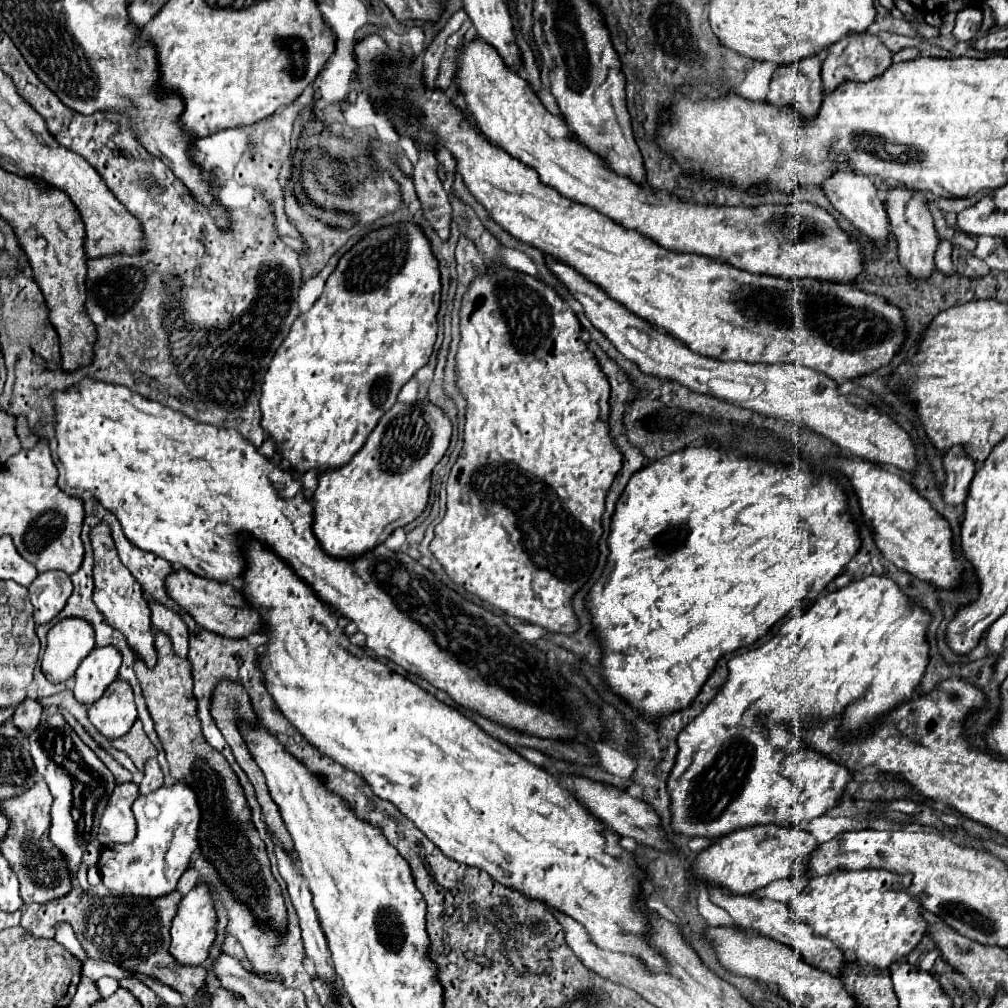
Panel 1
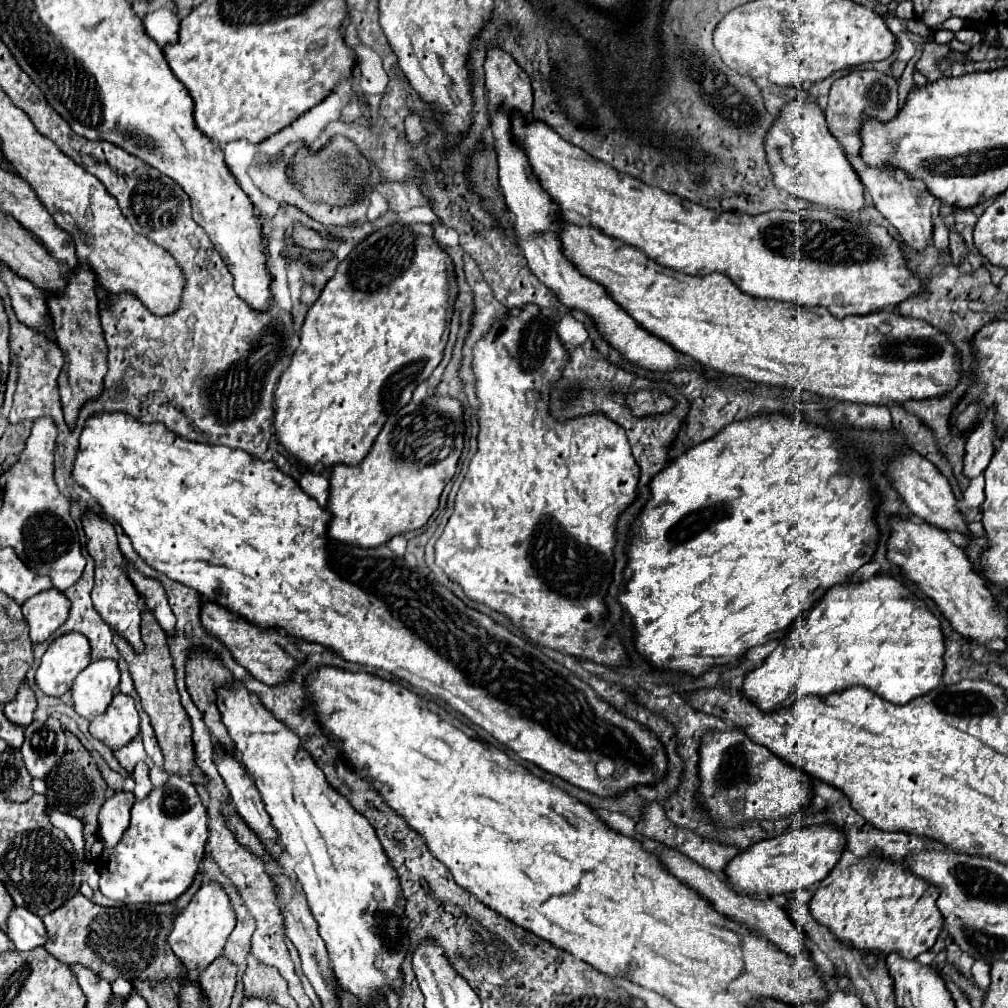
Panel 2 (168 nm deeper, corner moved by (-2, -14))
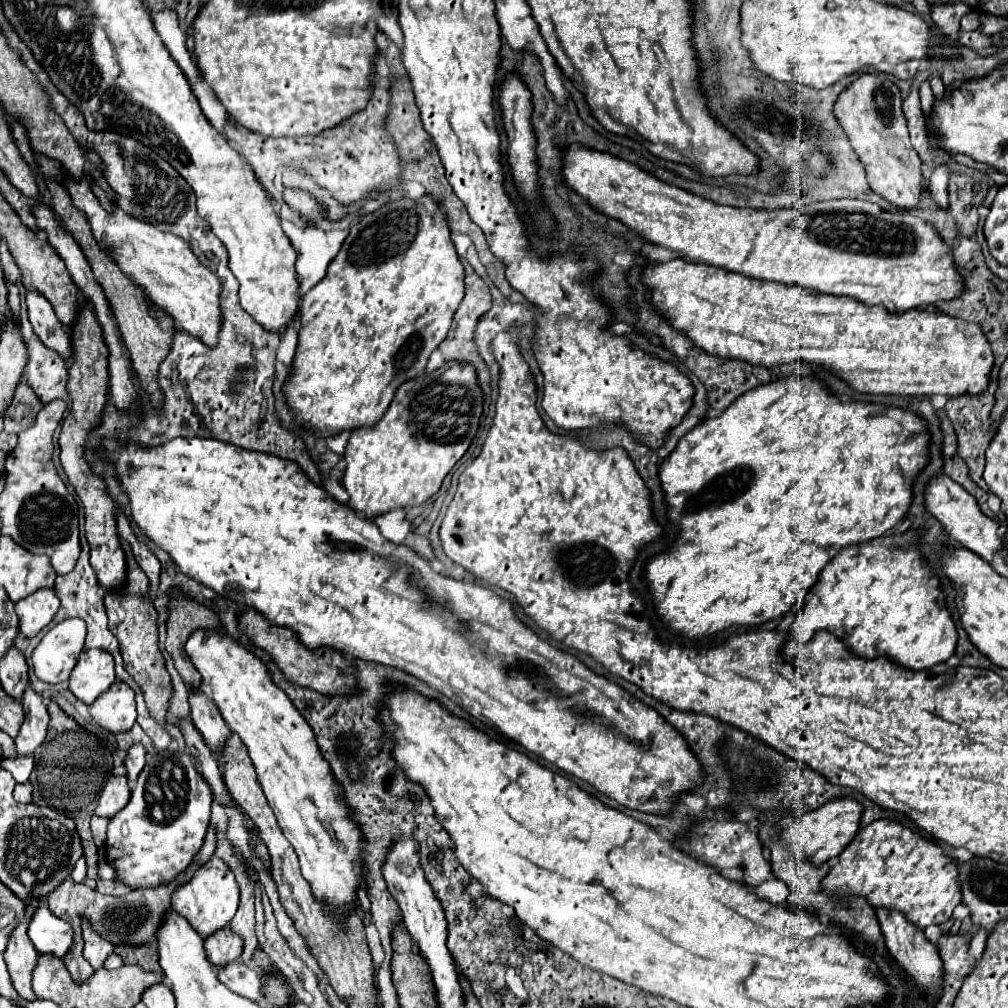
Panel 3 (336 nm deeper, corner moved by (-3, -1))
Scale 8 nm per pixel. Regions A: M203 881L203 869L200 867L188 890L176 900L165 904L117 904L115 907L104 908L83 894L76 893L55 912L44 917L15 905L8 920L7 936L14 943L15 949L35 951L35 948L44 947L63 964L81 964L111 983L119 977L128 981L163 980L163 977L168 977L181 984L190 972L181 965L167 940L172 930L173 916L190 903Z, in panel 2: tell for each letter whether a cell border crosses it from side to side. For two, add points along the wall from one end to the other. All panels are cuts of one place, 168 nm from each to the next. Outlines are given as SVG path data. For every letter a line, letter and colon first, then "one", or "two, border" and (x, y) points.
A: two, border (42, 917), (41, 920), (47, 931), (47, 940), (44, 946)

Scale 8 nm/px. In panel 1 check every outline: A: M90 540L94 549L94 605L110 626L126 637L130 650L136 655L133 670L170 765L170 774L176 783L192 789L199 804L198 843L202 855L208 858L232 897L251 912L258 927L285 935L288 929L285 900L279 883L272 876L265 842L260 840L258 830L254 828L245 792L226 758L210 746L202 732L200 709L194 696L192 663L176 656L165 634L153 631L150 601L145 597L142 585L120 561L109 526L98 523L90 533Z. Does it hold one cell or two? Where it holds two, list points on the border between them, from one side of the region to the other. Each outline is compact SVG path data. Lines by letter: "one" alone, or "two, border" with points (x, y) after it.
A: two, border (154, 631), (153, 644), (156, 652), (156, 663), (151, 668), (141, 659), (137, 659)

